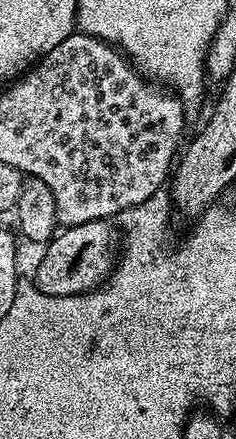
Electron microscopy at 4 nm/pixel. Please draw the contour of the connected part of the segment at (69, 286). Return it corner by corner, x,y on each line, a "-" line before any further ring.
108,219
83,222
79,226
62,227
44,245
37,264
35,286
45,296
84,296
108,277
115,263
115,245
119,236

